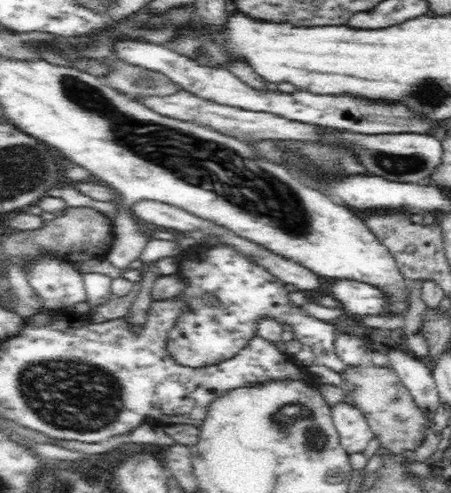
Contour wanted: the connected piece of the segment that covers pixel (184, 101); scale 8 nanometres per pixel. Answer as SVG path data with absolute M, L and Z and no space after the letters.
M180 91L178 95L172 97L160 97L160 99L148 99L144 101L144 105L148 105L150 109L168 115L168 117L176 117L180 121L198 123L198 125L206 125L206 127L216 130L218 133L234 137L240 141L254 144L258 141L266 139L310 139L315 138L314 126L308 123L300 123L299 121L290 121L271 113L258 113L257 111L244 111L237 107L228 107L227 105L218 105L213 101L206 101L192 95L189 91Z

